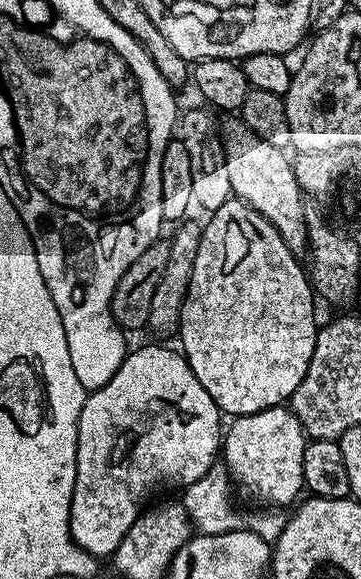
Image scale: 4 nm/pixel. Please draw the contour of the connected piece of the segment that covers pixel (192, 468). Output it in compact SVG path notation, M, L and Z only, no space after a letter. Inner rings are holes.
M165 344L146 345L143 349L127 352L126 358L120 363L120 371L104 383L104 387L93 390L87 396L84 407L80 411L78 420L78 446L76 447L76 479L74 480L74 490L72 491L72 503L70 504L70 534L74 537L74 544L88 551L93 557L105 559L118 552L118 545L124 539L128 527L143 512L142 497L150 497L157 489L177 489L192 483L196 483L201 476L216 464L216 458L220 453L220 442L224 436L224 425L218 422L220 410L212 395L200 387L200 379L192 371L192 367L187 363L185 356L177 348L165 349Z

